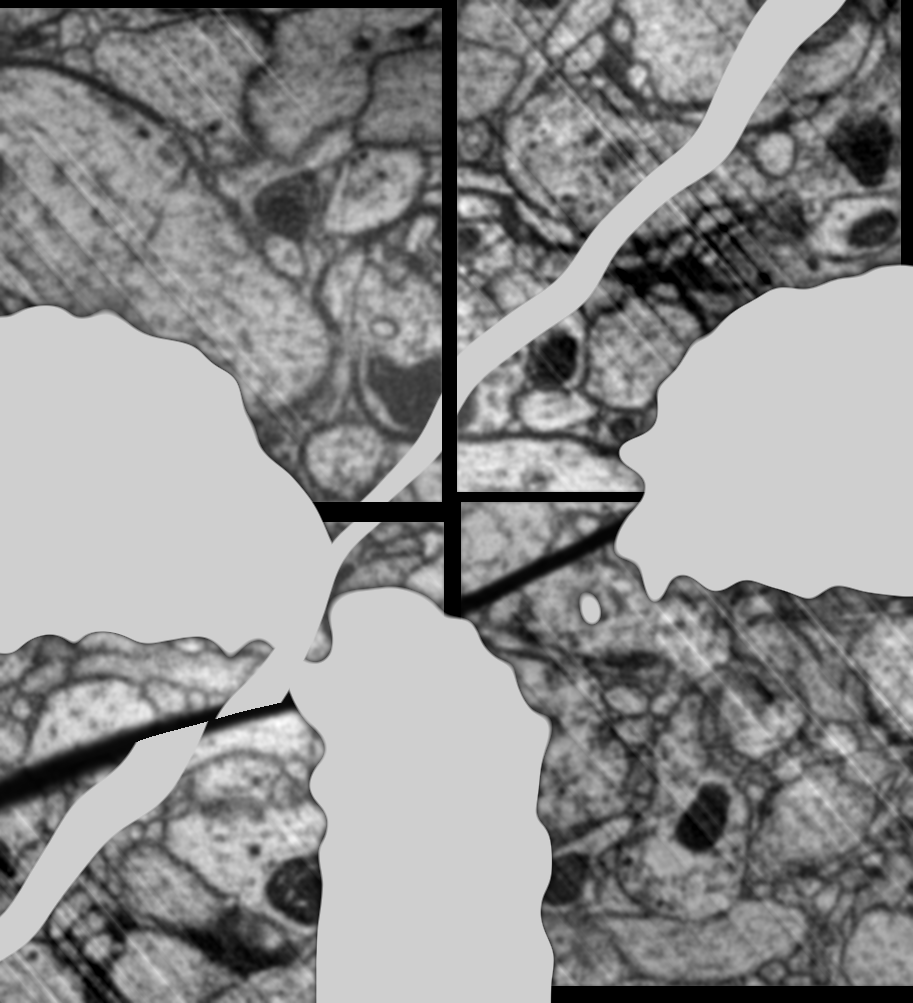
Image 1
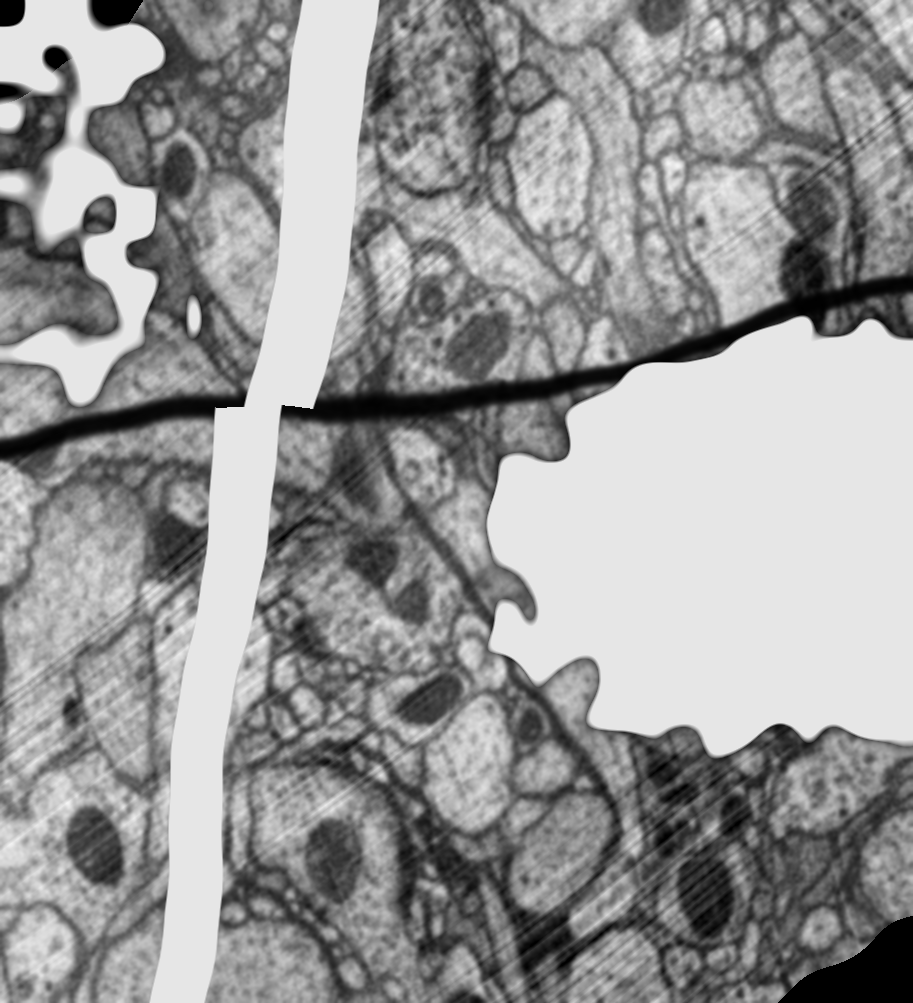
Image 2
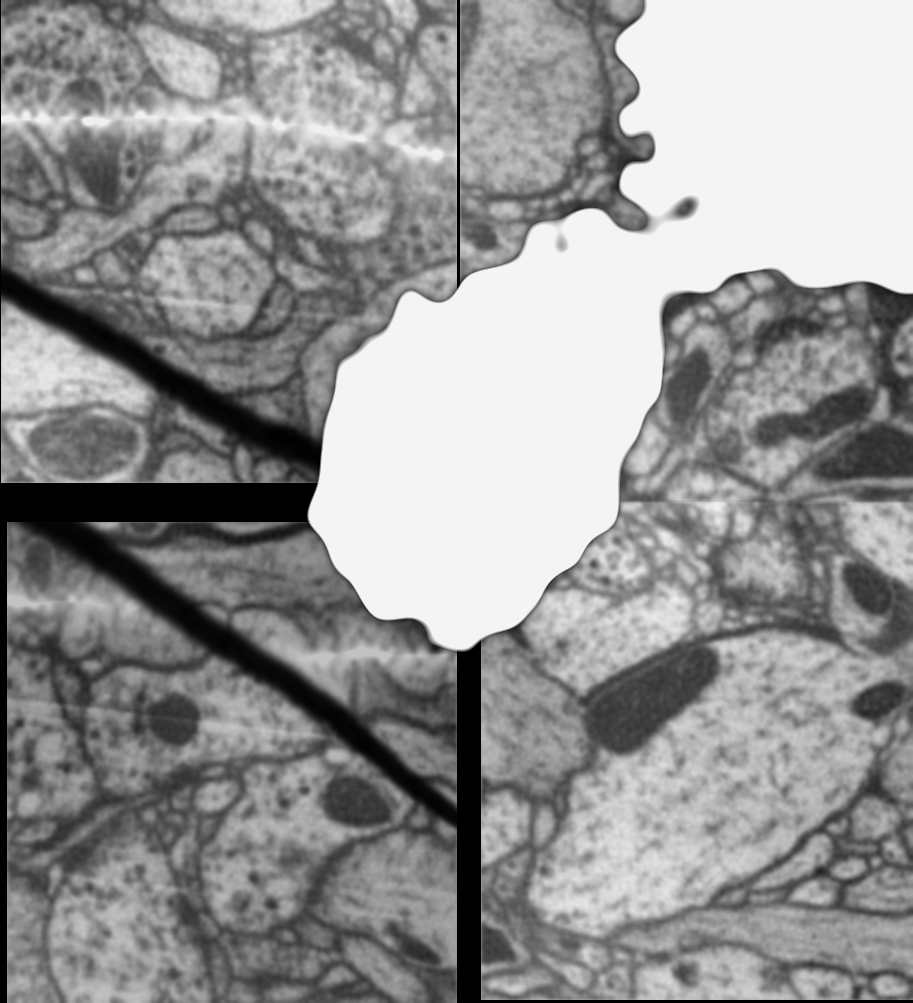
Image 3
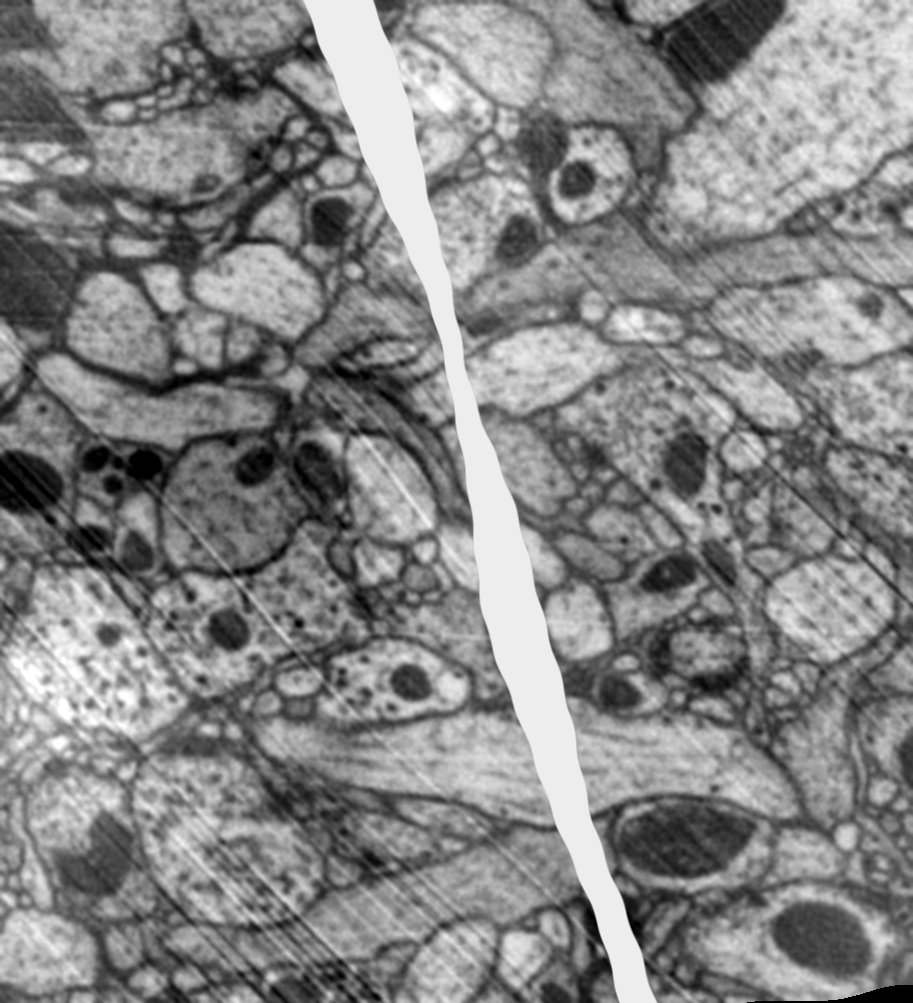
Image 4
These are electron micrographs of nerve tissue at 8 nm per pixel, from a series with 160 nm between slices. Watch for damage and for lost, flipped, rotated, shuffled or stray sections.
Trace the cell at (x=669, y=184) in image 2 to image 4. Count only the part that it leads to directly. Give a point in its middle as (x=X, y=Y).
(x=718, y=708)

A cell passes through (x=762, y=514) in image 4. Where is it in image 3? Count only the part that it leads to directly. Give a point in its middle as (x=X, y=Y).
(x=175, y=138)

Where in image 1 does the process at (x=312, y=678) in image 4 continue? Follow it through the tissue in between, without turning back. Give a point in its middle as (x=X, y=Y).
(x=630, y=701)

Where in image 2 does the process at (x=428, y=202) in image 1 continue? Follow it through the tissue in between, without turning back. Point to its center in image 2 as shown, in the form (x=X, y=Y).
(x=282, y=722)

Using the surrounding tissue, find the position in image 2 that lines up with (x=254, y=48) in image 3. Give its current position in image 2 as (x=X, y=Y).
(x=275, y=215)

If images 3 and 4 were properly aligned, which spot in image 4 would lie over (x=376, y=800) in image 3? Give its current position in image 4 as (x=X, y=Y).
(x=443, y=686)

